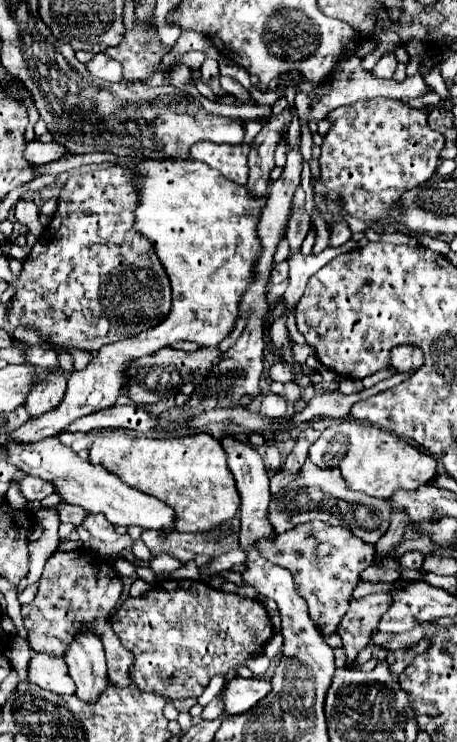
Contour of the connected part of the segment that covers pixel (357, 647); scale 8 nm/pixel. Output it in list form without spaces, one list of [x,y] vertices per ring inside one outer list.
[[[373,593],[361,599],[351,601],[347,615],[343,617],[337,633],[343,639],[347,663],[357,663],[357,655],[363,647],[367,647],[369,627],[379,623],[379,617],[389,609],[387,593]]]

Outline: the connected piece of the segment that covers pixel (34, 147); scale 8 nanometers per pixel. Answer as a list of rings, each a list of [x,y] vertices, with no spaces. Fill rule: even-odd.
[[[35,139],[35,141],[27,143],[27,149],[25,149],[25,159],[29,163],[35,163],[35,165],[45,165],[45,163],[57,161],[57,159],[61,159],[65,155],[67,155],[67,149],[57,141],[43,143],[43,141]]]

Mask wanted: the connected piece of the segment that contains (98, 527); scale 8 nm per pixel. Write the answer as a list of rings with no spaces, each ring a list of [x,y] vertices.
[[[91,513],[91,515],[85,519],[83,527],[85,527],[95,539],[99,539],[99,541],[117,541],[117,533],[115,533],[115,529],[109,525],[109,521],[103,517],[103,513],[99,513],[99,515],[93,515],[93,513]]]

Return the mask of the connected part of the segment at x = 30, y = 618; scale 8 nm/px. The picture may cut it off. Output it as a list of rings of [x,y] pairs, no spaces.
[[[77,549],[71,553],[53,553],[47,559],[45,571],[39,581],[37,597],[21,607],[21,615],[25,621],[25,629],[29,633],[29,645],[37,653],[47,653],[51,657],[63,657],[75,641],[77,631],[91,631],[103,641],[109,665],[109,681],[115,687],[127,687],[131,683],[131,667],[135,657],[129,649],[121,645],[111,629],[111,613],[117,609],[123,593],[123,581],[101,555]]]

